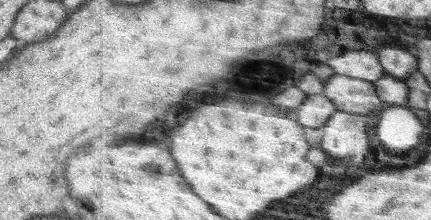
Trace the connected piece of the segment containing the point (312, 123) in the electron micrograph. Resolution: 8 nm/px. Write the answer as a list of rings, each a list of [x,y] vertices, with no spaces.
[[[325,93],[311,95],[308,100],[294,112],[295,118],[305,127],[323,128],[339,111],[334,100],[330,100]]]

